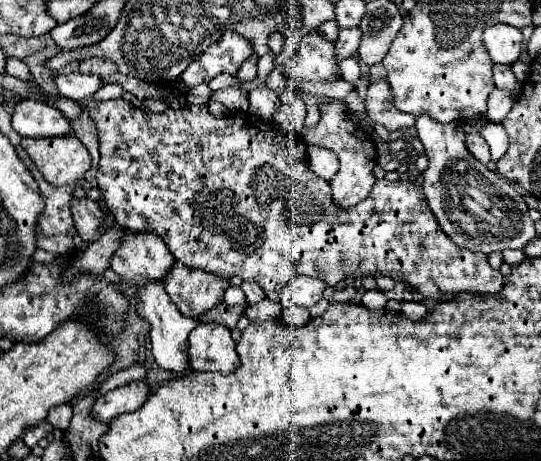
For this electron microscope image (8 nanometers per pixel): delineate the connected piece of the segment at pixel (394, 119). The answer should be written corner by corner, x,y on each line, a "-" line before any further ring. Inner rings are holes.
385,81
371,83
365,97
365,111
377,125
383,125
387,131
397,131
403,127
411,127
415,117
401,113
391,105
391,89

